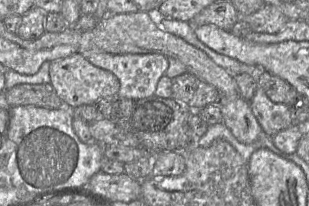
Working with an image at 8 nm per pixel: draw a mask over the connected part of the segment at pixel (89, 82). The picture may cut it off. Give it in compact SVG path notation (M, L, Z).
M74 53L68 57L51 62L50 84L58 97L64 102L64 106L74 109L81 105L94 105L99 99L116 99L120 82L111 72L91 64L81 53Z

